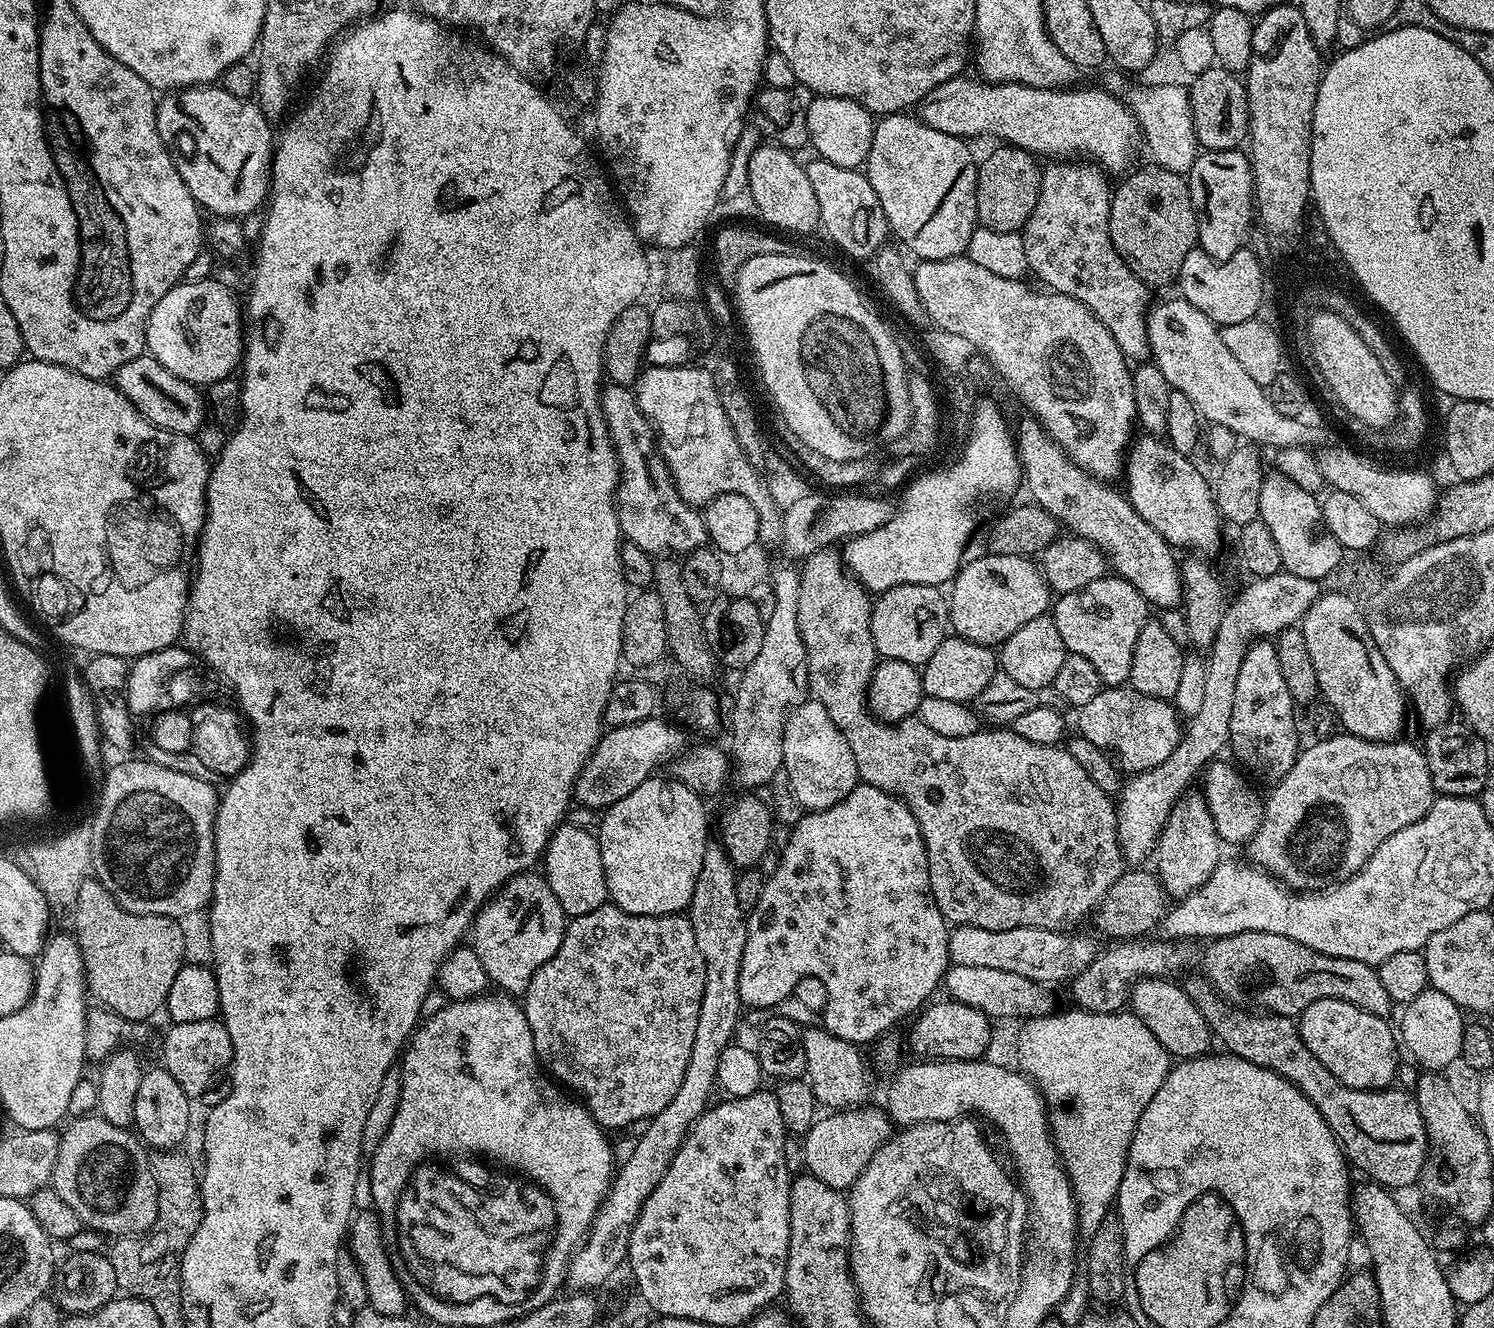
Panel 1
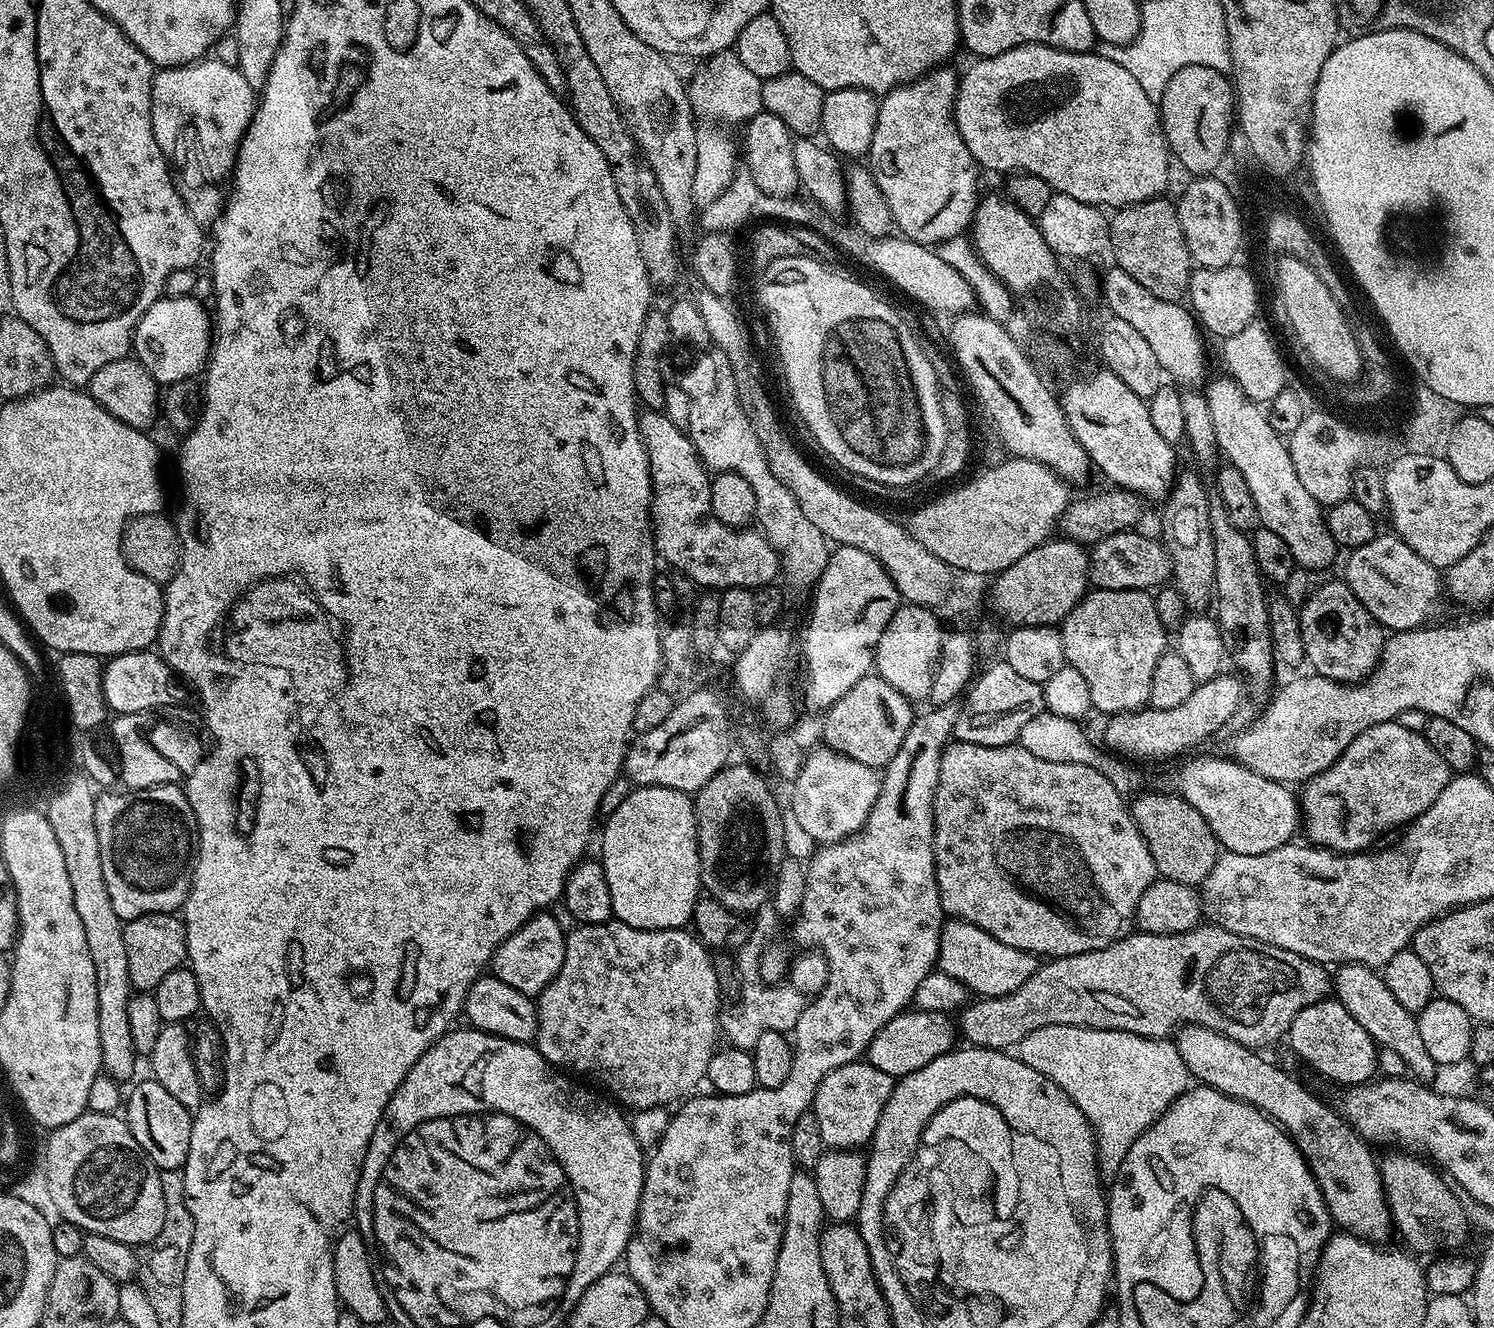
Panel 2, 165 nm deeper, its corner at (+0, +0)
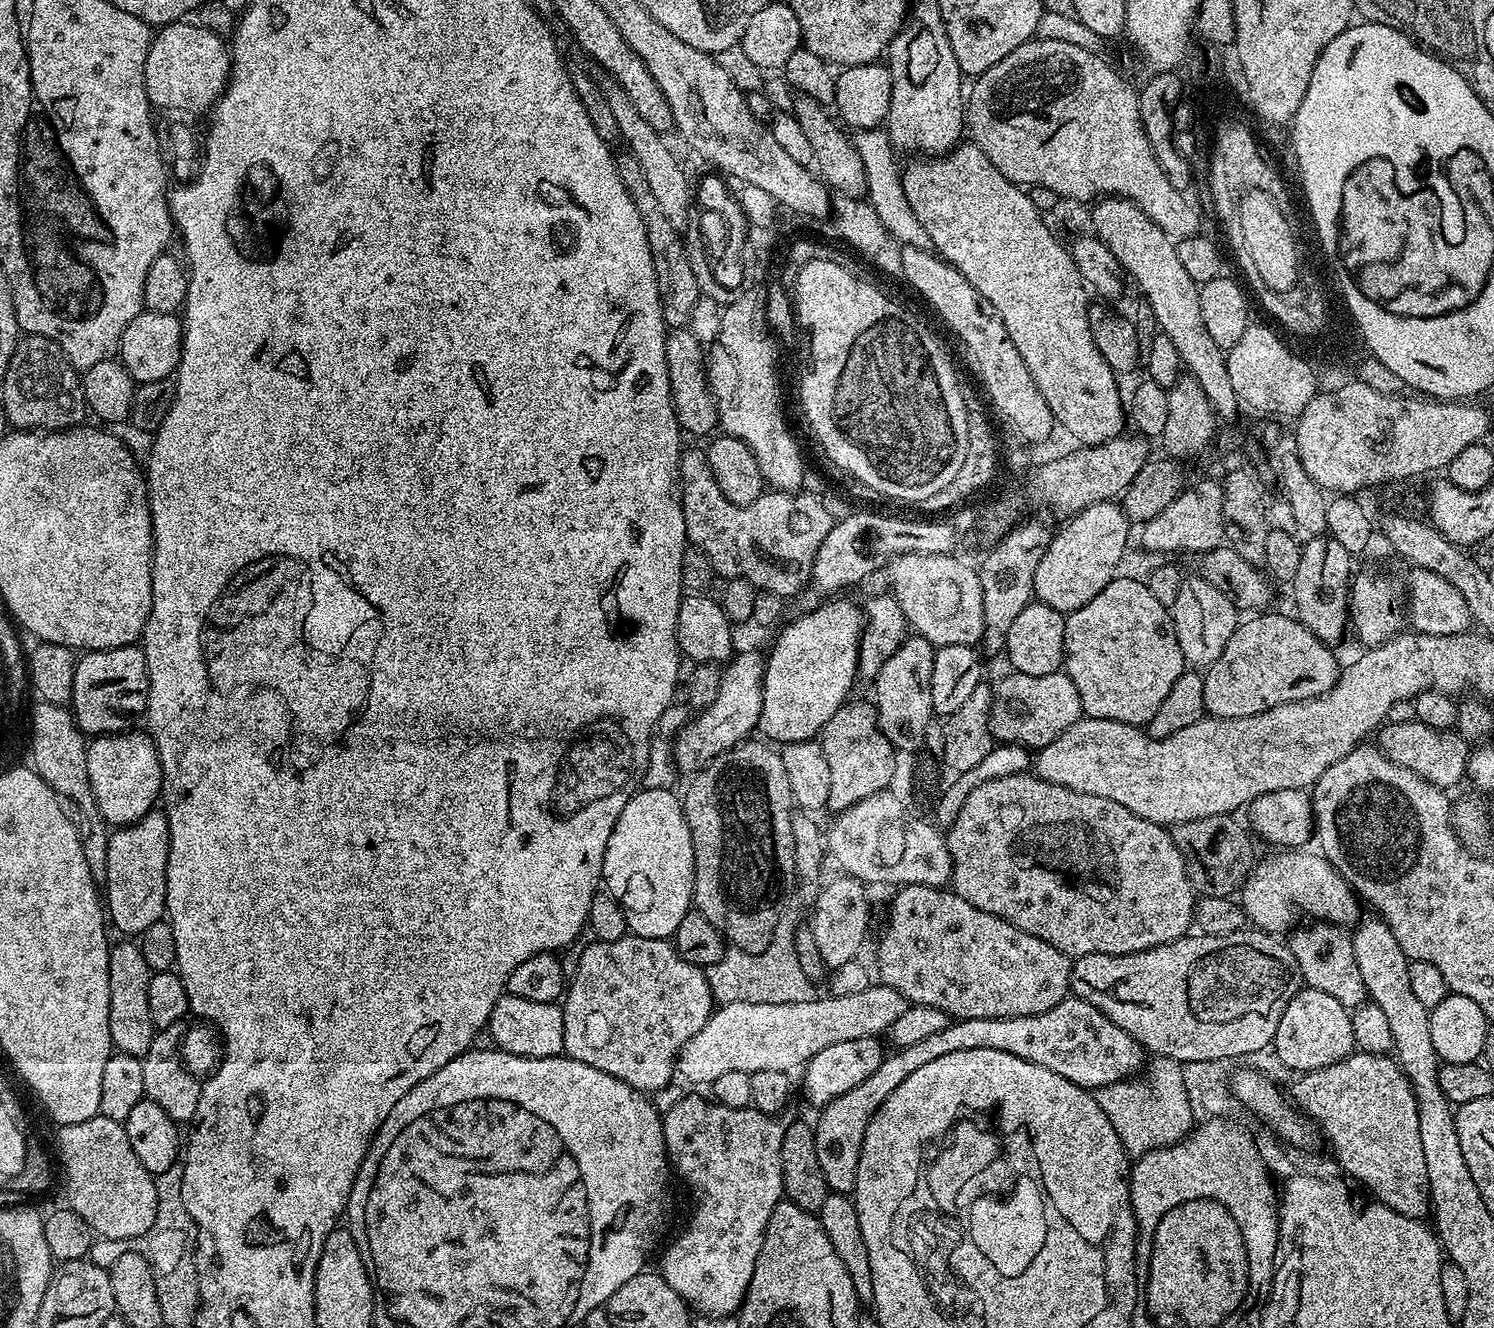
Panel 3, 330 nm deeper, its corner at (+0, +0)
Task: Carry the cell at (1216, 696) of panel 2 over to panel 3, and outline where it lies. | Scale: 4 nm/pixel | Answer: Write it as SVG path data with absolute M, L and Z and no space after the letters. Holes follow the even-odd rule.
M1272 611L1249 615L1252 616L1249 620L1241 619L1234 634L1230 634L1230 642L1226 642L1226 650L1222 650L1220 657L1208 665L1203 673L1204 711L1209 717L1233 720L1243 716L1257 716L1279 704L1321 696L1335 686L1342 671L1341 665L1336 665L1336 656L1332 653L1335 651L1323 644L1299 619Z

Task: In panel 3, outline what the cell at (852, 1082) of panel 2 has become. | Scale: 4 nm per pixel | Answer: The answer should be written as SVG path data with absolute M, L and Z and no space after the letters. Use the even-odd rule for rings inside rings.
M1071 994L1058 1002L1058 1006L1050 1006L1050 1010L1042 1014L953 1019L946 1030L927 1037L926 1042L914 1042L914 1046L898 1048L885 1055L882 1066L874 1070L862 1086L854 1086L854 1090L846 1090L846 1094L824 1105L819 1113L820 1121L815 1121L814 1127L818 1166L822 1166L822 1178L826 1178L833 1193L855 1193L862 1138L866 1138L866 1126L870 1126L870 1118L874 1118L878 1106L882 1106L882 1102L886 1102L886 1098L890 1098L894 1089L906 1082L914 1070L958 1050L1002 1050L1002 1054L1014 1054L1014 1058L1034 1062L1034 1066L1046 1066L1046 1070L1054 1070L1054 1074L1062 1074L1062 1078L1089 1090L1135 1077L1146 1057L1146 1049L1133 1036L1126 1034L1122 1026L1114 1026L1102 1010Z

